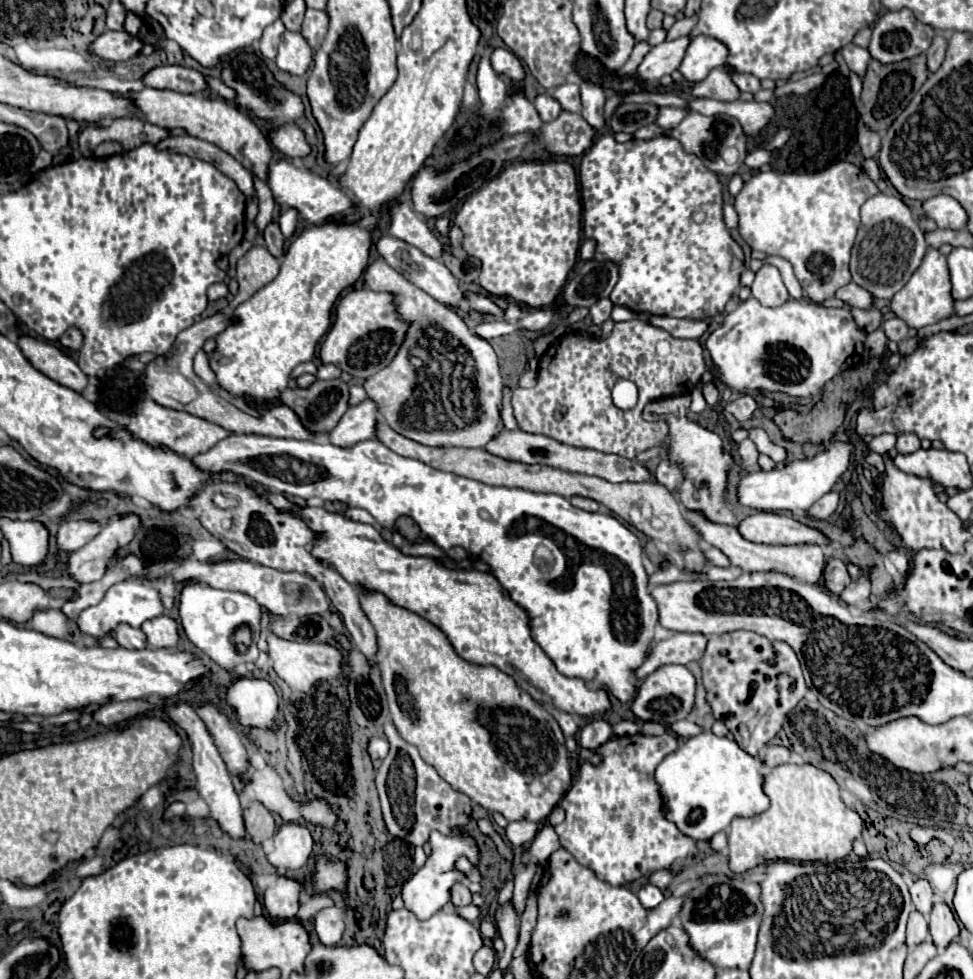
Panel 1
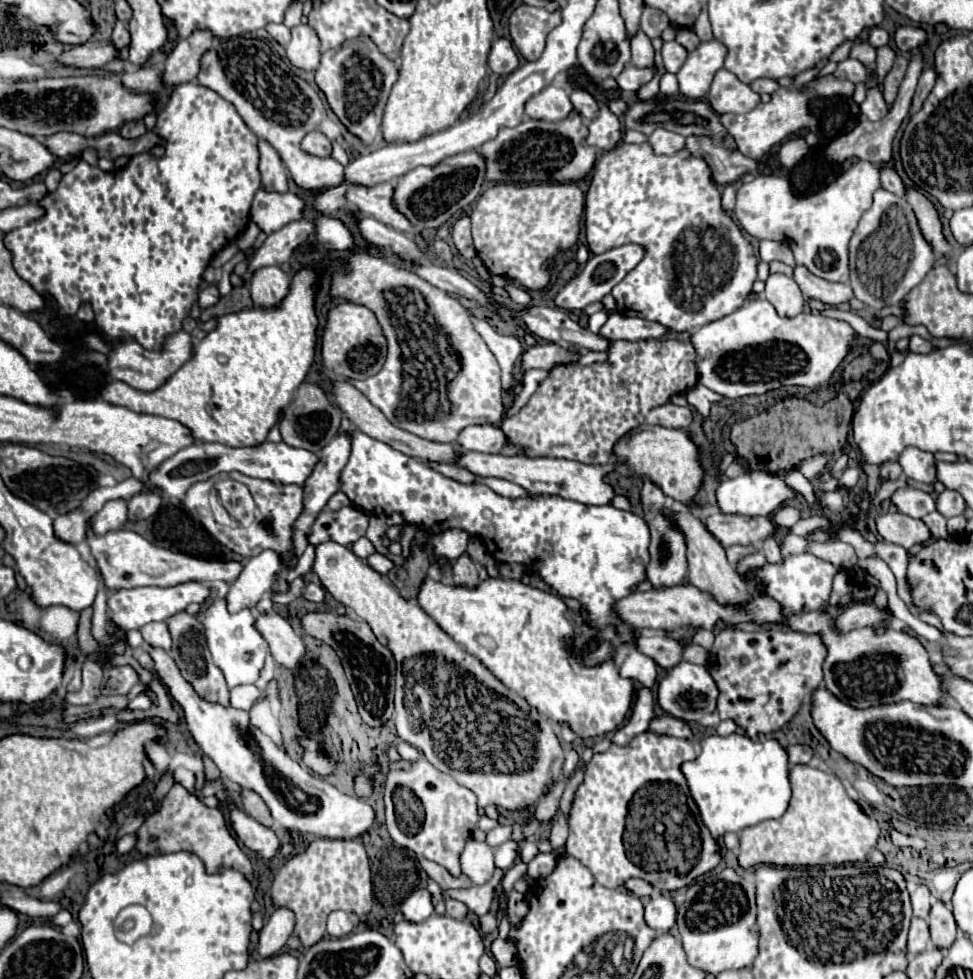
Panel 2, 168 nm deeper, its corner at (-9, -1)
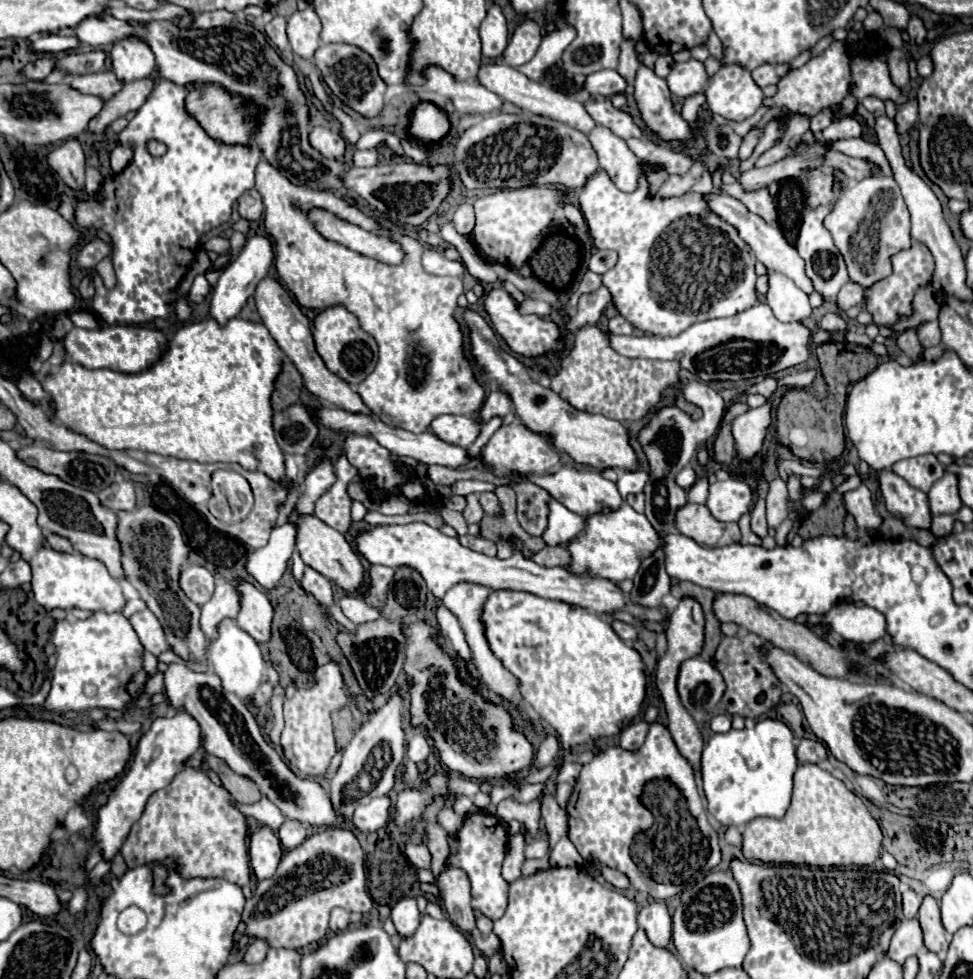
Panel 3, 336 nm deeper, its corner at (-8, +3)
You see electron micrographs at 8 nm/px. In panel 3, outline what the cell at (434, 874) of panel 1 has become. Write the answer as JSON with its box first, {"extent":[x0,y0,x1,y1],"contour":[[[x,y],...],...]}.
{"extent":[392,899,420,937],"contour":[[[400,899],[392,907],[392,921],[398,931],[398,937],[410,937],[416,933],[420,925],[420,911],[416,907],[416,899]]]}

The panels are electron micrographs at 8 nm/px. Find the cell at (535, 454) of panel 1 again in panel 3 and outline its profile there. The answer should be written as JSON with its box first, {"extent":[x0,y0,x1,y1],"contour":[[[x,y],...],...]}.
{"extent":[430,415,480,449],"contour":[[[438,415],[430,423],[430,429],[442,441],[464,449],[468,449],[480,433],[480,425],[476,423],[476,419],[466,415]]]}

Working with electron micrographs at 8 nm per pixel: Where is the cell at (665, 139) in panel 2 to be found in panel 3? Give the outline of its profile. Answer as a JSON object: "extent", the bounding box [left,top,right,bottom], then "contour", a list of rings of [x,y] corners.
{"extent":[584,99,644,139],"contour":[[[592,99],[592,101],[584,103],[584,107],[598,125],[608,127],[614,135],[618,135],[622,139],[630,139],[630,137],[640,139],[640,137],[644,137],[642,129],[632,121],[632,117],[626,111],[616,109],[610,103],[610,99]]]}

